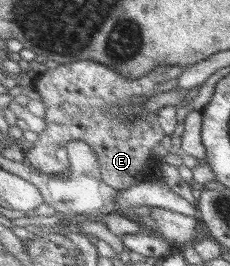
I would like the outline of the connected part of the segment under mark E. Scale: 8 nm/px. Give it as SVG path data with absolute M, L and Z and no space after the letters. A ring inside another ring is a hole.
M75 61L74 63L60 64L54 69L47 68L37 75L32 83L34 89L42 96L45 105L45 114L42 118L45 120L47 128L38 133L38 139L34 142L34 146L26 151L26 160L24 161L34 170L55 176L68 169L67 144L72 141L83 141L95 151L99 172L106 185L115 190L124 190L132 187L135 183L147 181L147 173L149 172L147 169L157 165L152 150L160 145L165 133L158 123L156 115L142 111L142 106L146 102L132 106L132 104L128 104L128 99L135 95L146 95L149 98L155 96L154 89L164 82L163 74L168 69L170 69L170 65L159 65L140 79L126 79L108 66L95 61ZM64 103L71 103L79 107L80 116L72 117L64 114L61 109ZM128 115L135 115L137 119L133 123L129 123L126 120Z

